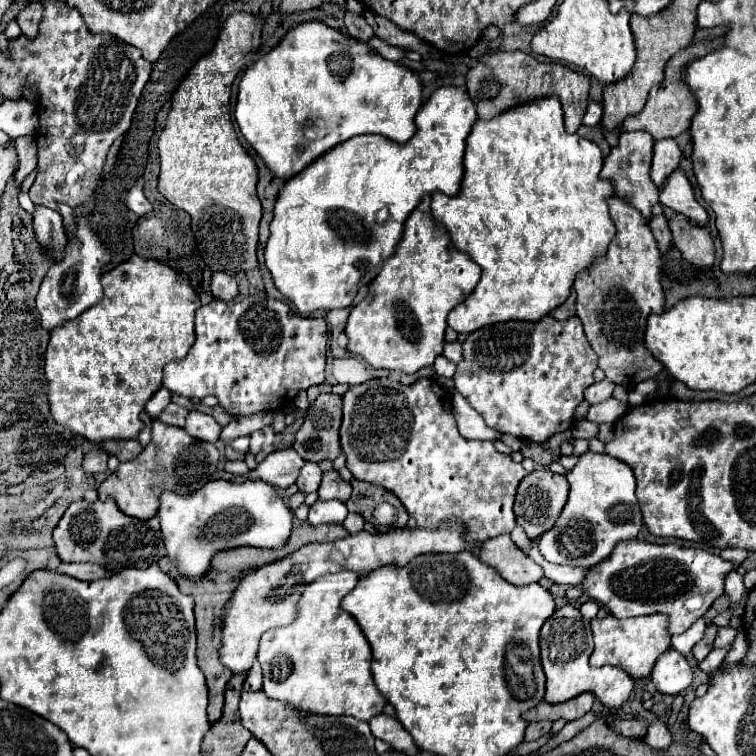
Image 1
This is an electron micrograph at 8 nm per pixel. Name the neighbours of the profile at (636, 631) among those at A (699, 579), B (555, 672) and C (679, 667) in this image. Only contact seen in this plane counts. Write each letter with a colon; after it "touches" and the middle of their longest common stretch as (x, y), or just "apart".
A: touches (646, 614)
B: touches (606, 664)
C: touches (656, 661)

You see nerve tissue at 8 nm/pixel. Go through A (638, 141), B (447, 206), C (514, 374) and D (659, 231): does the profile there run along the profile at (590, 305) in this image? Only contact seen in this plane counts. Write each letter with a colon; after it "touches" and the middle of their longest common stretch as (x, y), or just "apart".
A: touches (631, 206)
B: touches (608, 244)
C: touches (587, 339)
D: touches (654, 238)

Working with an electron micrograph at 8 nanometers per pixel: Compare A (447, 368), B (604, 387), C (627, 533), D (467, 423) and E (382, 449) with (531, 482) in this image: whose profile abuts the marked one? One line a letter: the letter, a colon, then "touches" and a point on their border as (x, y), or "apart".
A: apart
B: apart
C: touches (563, 507)
D: apart
E: touches (515, 497)

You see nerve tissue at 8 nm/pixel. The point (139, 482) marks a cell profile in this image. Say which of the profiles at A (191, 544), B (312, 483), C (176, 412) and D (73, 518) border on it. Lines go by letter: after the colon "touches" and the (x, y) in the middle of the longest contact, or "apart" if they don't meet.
A: touches (181, 494)
B: apart
C: touches (169, 423)
D: touches (123, 511)

